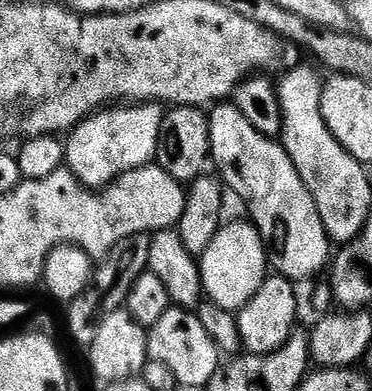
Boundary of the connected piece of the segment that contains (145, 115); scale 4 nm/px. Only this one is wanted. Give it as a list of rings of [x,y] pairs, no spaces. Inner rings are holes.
[[[123,104],[92,114],[66,135],[66,169],[82,186],[99,192],[125,171],[148,165],[155,157],[164,113],[159,104]]]

